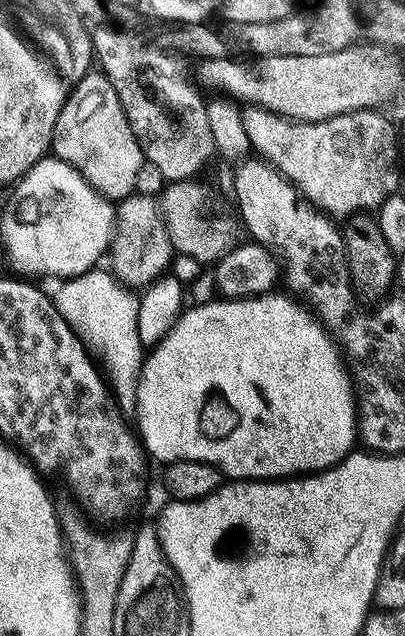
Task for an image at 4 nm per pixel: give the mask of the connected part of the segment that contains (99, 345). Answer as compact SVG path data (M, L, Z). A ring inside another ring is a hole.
M93 269L63 280L57 286L60 288L54 291L54 302L60 316L72 326L77 339L98 360L121 415L132 417L136 414L136 384L140 381L142 366L142 344L138 337L140 300L111 270L100 270Z

